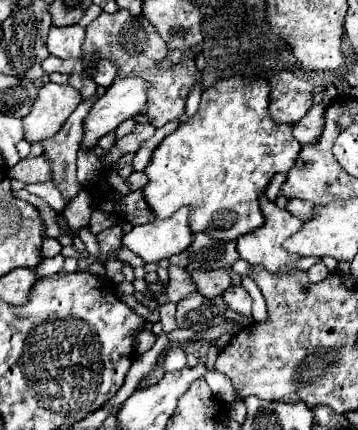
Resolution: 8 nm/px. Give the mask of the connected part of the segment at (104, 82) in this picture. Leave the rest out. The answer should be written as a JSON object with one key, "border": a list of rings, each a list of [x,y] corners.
{"border":[[[97,60],[95,74],[93,74],[93,80],[97,86],[109,88],[109,84],[113,84],[115,76],[117,76],[117,68],[113,64],[109,64],[109,60]]]}

